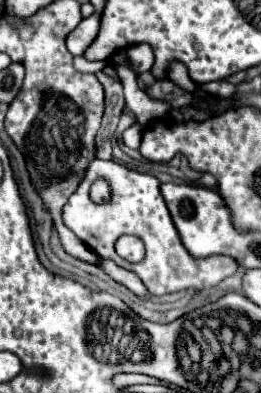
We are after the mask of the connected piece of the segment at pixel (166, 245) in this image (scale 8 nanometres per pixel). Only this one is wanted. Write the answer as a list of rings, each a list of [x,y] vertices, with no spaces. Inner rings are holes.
[[[93,160],[93,164],[89,164],[83,182],[69,196],[63,208],[63,222],[95,254],[99,254],[101,258],[113,260],[117,266],[125,270],[135,272],[143,280],[151,296],[163,296],[163,294],[171,294],[185,288],[195,288],[195,290],[211,288],[213,284],[219,284],[221,280],[225,280],[227,276],[239,270],[237,262],[229,256],[211,256],[211,258],[189,256],[169,216],[169,210],[160,192],[159,180],[153,175],[125,168],[113,160]],[[99,178],[107,180],[111,188],[111,198],[105,204],[95,204],[89,196],[91,184]],[[123,234],[139,236],[145,242],[147,254],[139,264],[125,262],[123,258],[117,256],[113,244]]]

